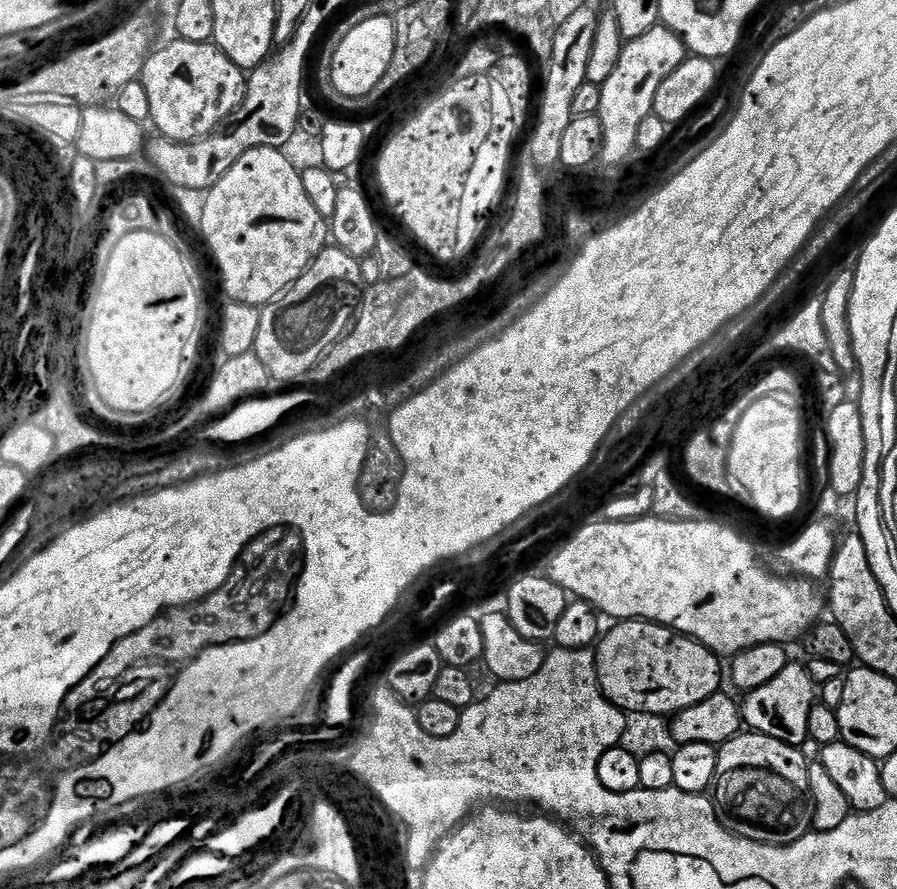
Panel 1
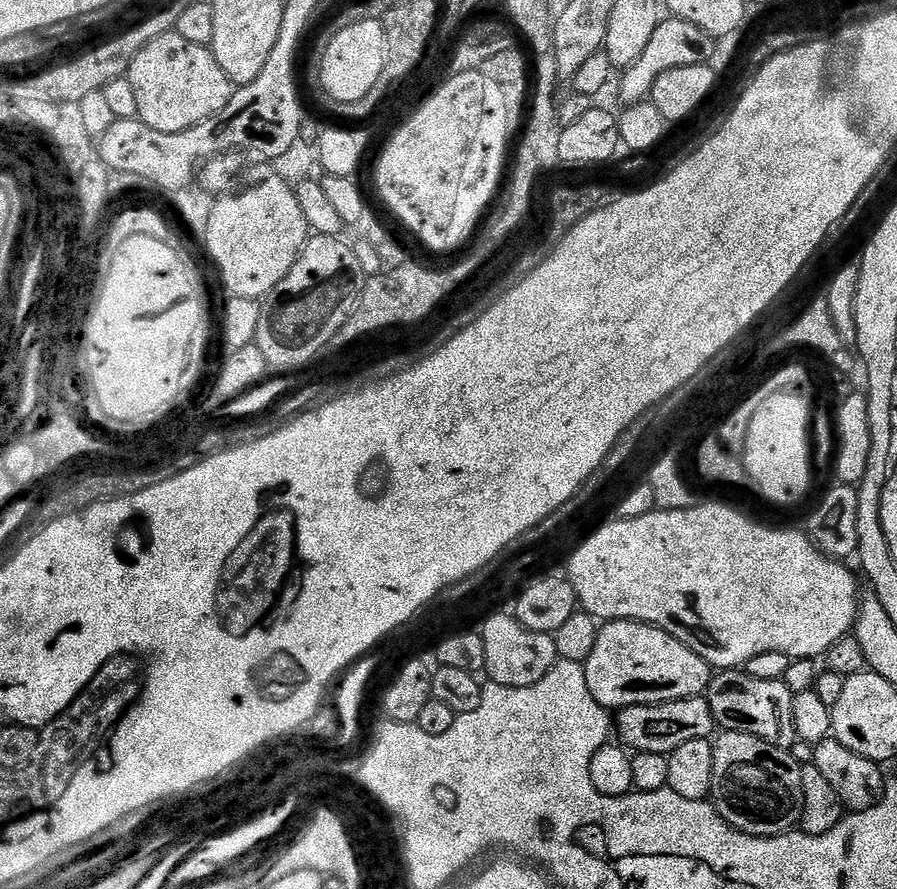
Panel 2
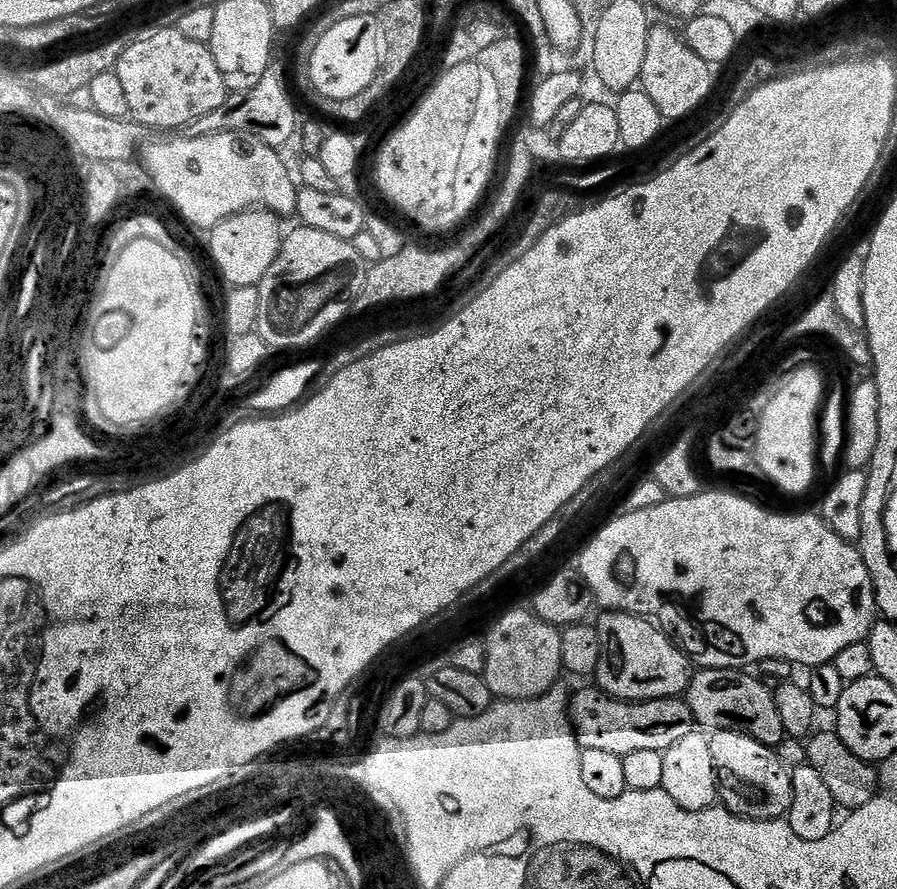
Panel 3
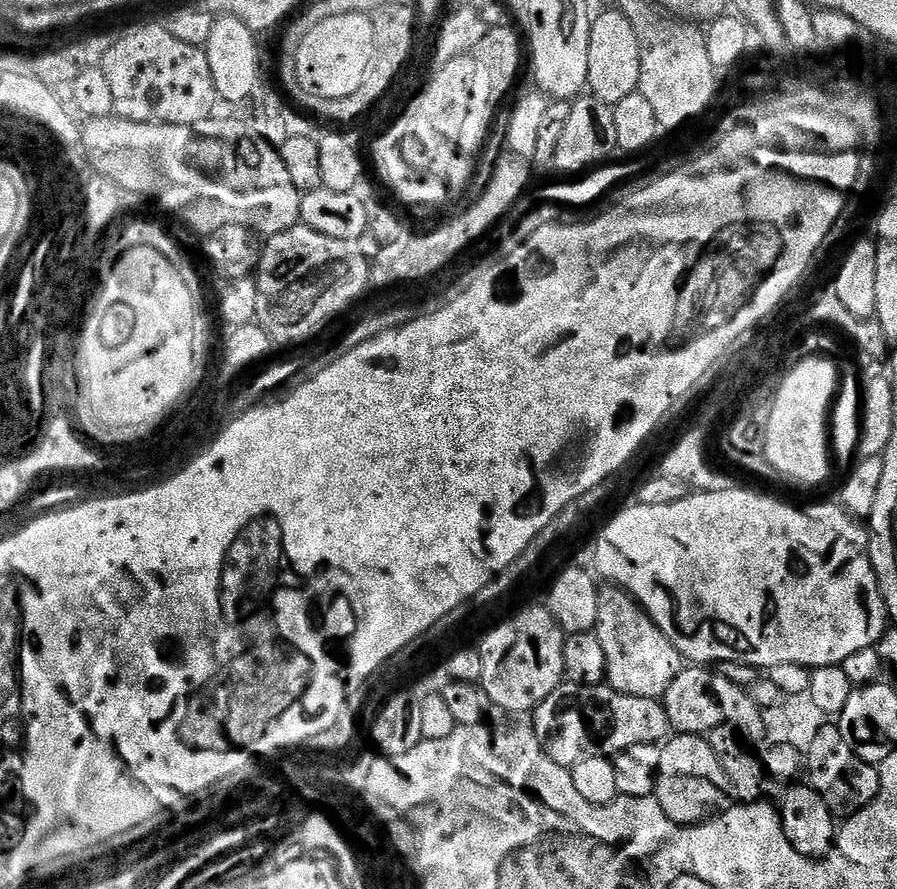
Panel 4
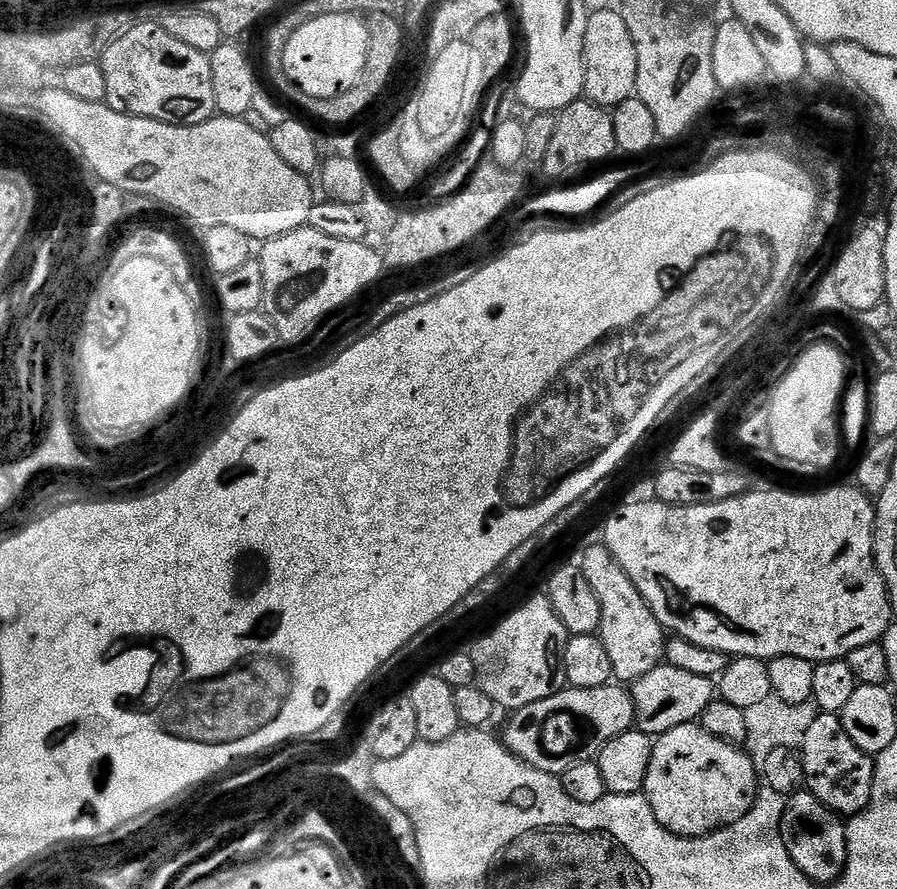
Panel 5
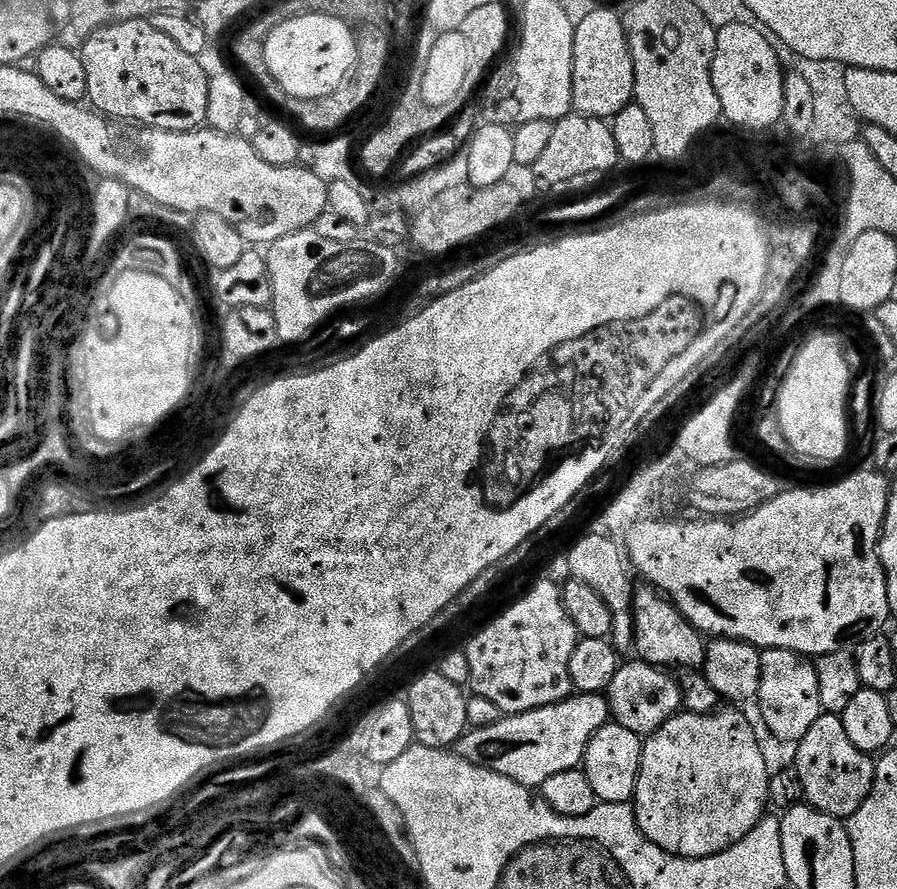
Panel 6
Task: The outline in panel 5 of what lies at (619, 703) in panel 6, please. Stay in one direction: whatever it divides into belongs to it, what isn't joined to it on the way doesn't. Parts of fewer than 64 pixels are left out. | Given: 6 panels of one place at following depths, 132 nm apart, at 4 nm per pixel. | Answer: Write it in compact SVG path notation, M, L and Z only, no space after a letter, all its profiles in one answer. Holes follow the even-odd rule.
M667 662L660 663L650 674L636 680L630 688L634 710L635 727L653 738L666 734L683 724L699 721L701 714L714 698L714 684L711 679L690 674Z

